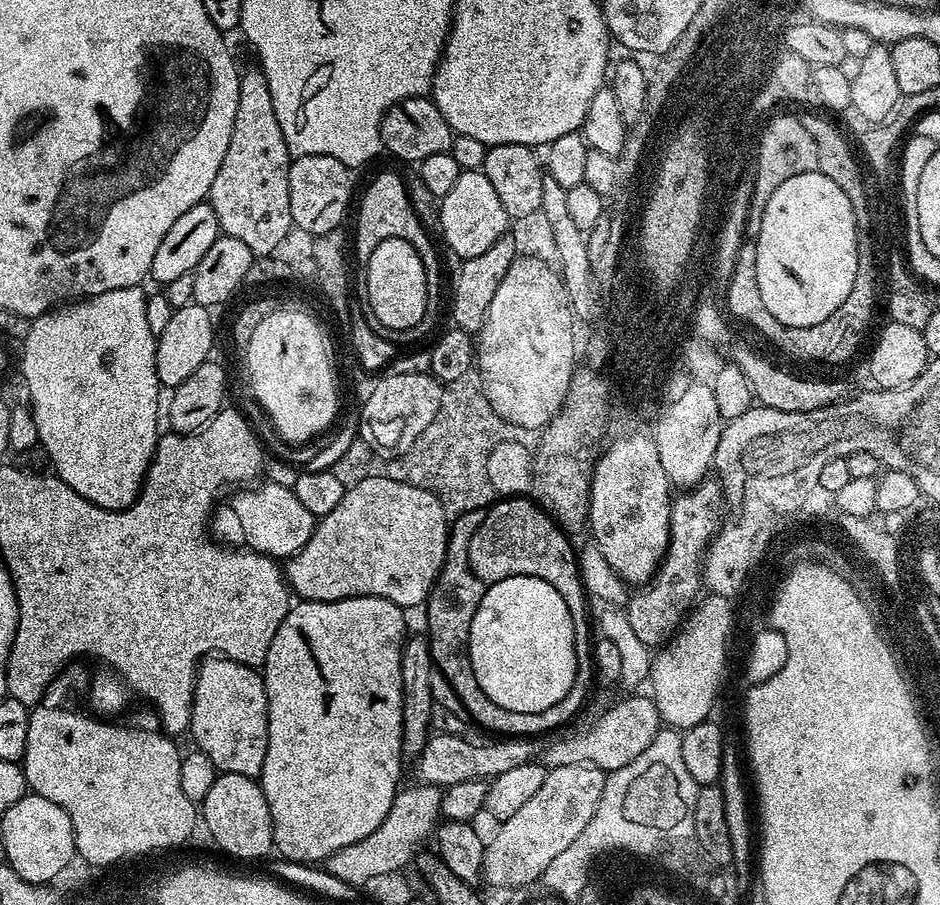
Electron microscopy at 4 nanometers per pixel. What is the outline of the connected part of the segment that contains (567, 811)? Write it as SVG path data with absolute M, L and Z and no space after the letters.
M589 764L549 769L542 786L529 802L501 821L500 830L487 841L481 881L494 888L520 888L537 883L551 859L566 850L590 822L605 788L606 774Z

